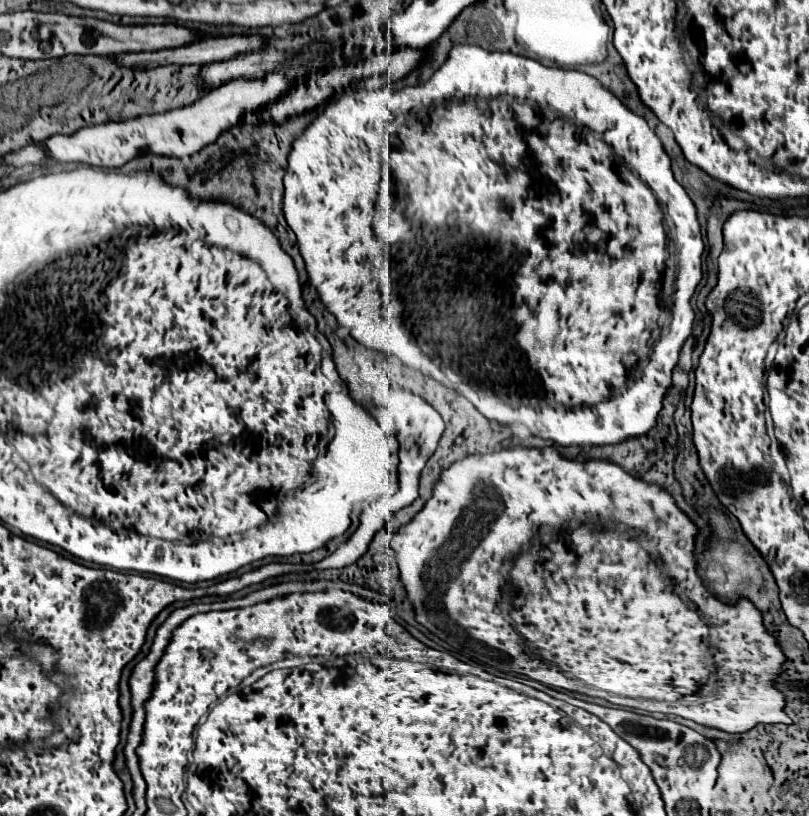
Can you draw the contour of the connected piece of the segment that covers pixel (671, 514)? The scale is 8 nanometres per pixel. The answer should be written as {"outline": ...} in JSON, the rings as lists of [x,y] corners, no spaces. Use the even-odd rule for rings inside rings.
{"outline":[[[511,446],[511,448],[505,448],[505,450],[499,450],[499,452],[491,452],[491,454],[483,454],[483,456],[467,456],[467,458],[463,458],[463,460],[459,460],[459,462],[455,462],[455,464],[451,464],[447,470],[443,470],[441,472],[441,478],[439,478],[439,482],[433,486],[433,494],[431,494],[431,498],[425,502],[425,506],[421,508],[421,512],[417,512],[415,516],[413,516],[413,520],[411,522],[407,522],[405,526],[401,526],[395,534],[393,534],[393,538],[391,538],[391,542],[389,542],[389,546],[391,546],[391,550],[395,552],[395,558],[397,558],[397,564],[399,564],[399,578],[401,578],[401,582],[403,582],[403,586],[405,586],[405,592],[407,592],[407,598],[411,600],[411,604],[413,604],[413,610],[415,610],[415,620],[421,624],[421,626],[425,626],[431,634],[435,634],[437,638],[441,638],[443,642],[447,642],[455,652],[459,652],[459,654],[465,654],[469,660],[473,660],[473,662],[479,662],[479,664],[485,664],[485,666],[491,666],[491,668],[495,668],[495,670],[501,670],[501,672],[505,672],[505,674],[515,674],[515,676],[527,676],[527,678],[531,678],[531,680],[537,680],[537,682],[541,682],[541,684],[545,684],[545,686],[551,686],[551,688],[557,688],[559,690],[559,676],[563,676],[563,672],[565,672],[565,676],[569,674],[569,678],[573,678],[573,680],[579,680],[579,682],[583,682],[583,684],[587,684],[587,686],[591,686],[591,688],[587,688],[587,690],[583,690],[583,694],[581,696],[589,696],[589,698],[603,698],[603,700],[607,700],[611,706],[615,706],[615,708],[627,708],[627,710],[641,710],[641,712],[663,712],[663,714],[675,714],[675,716],[681,716],[681,718],[687,718],[687,720],[693,720],[693,722],[697,722],[697,724],[701,724],[701,726],[707,726],[707,728],[717,728],[717,730],[723,730],[723,732],[727,732],[727,734],[743,734],[743,732],[749,732],[751,728],[755,728],[757,724],[793,724],[793,720],[783,712],[785,710],[785,696],[781,694],[781,690],[777,690],[775,688],[775,684],[777,684],[777,678],[781,676],[781,672],[783,672],[783,668],[781,668],[781,664],[787,660],[787,656],[783,654],[783,650],[781,650],[781,646],[777,644],[777,638],[775,636],[771,636],[769,632],[767,632],[767,628],[763,626],[763,614],[747,600],[747,598],[739,598],[735,604],[723,604],[723,602],[719,602],[713,594],[709,596],[709,590],[703,586],[703,580],[699,578],[699,574],[697,574],[697,556],[695,556],[695,536],[699,534],[699,528],[689,520],[689,516],[675,504],[675,500],[673,500],[673,496],[665,490],[665,488],[661,488],[661,486],[657,486],[657,484],[649,484],[649,482],[645,482],[645,480],[641,480],[641,478],[635,478],[635,476],[631,476],[629,472],[625,472],[621,466],[617,466],[617,464],[613,464],[613,462],[609,462],[609,460],[585,460],[585,462],[579,462],[579,460],[569,460],[569,458],[563,458],[559,452],[557,452],[557,448],[553,448],[553,446],[549,446],[549,448],[525,448],[525,446]],[[593,524],[595,526],[601,526],[603,530],[607,528],[607,534],[597,534],[597,532],[593,532]],[[543,526],[551,526],[551,528],[555,528],[555,534],[549,538],[549,536],[535,536]],[[505,558],[513,558],[513,562],[511,562],[511,568],[507,573],[508,576],[508,587],[510,595],[512,597],[512,605],[513,605],[513,612],[511,612],[511,626],[525,638],[525,642],[527,642],[527,648],[529,650],[537,650],[537,656],[541,658],[537,658],[537,656],[529,656],[525,650],[523,650],[523,638],[503,620],[503,616],[501,616],[501,610],[499,610],[499,598],[501,598],[501,590],[507,586],[507,578],[505,578],[505,574],[501,572],[503,570],[503,566],[505,566]],[[707,620],[711,620],[711,628],[715,628],[715,632],[719,632],[719,639],[717,644],[712,647],[707,646],[705,642],[703,642],[703,638],[709,634],[709,622]],[[713,668],[715,668],[714,672],[719,676],[719,680],[717,681],[717,696],[713,698],[713,702],[705,702],[705,704],[701,704],[701,706],[687,706],[687,708],[679,708],[679,706],[675,706],[675,708],[671,708],[669,704],[655,704],[653,700],[661,700],[661,702],[675,702],[679,696],[685,696],[685,694],[695,694],[695,692],[699,692],[701,690],[701,686],[703,684],[707,684],[707,678],[709,678],[709,674],[713,672]]]}

